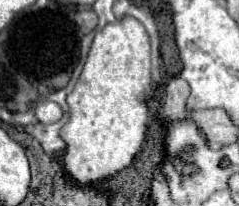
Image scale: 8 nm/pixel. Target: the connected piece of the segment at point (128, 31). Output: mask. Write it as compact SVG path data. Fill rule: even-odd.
M133 17L105 25L95 33L81 77L67 95L69 119L61 127L61 139L67 145L63 167L71 179L79 185L89 185L113 177L131 165L145 139L149 99L151 59L145 27Z

